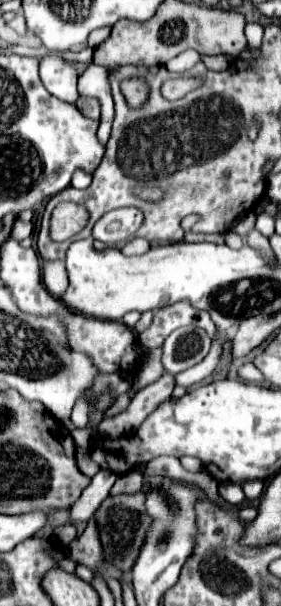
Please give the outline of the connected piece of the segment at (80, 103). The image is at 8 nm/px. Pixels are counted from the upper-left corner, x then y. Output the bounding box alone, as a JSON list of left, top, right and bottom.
[76,97,100,119]

